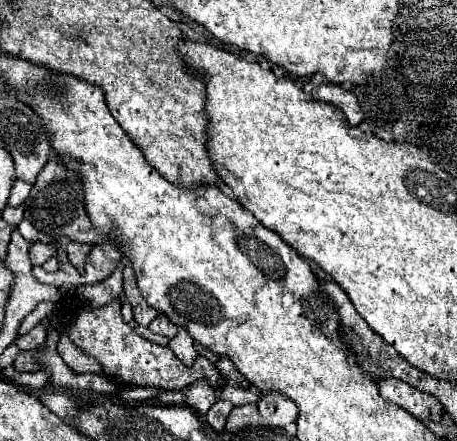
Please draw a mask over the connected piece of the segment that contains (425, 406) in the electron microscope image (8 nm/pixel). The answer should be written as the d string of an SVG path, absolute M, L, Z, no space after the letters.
M380 381L378 389L386 401L400 405L420 421L428 417L434 421L441 419L441 403L435 397L410 387L404 381Z

